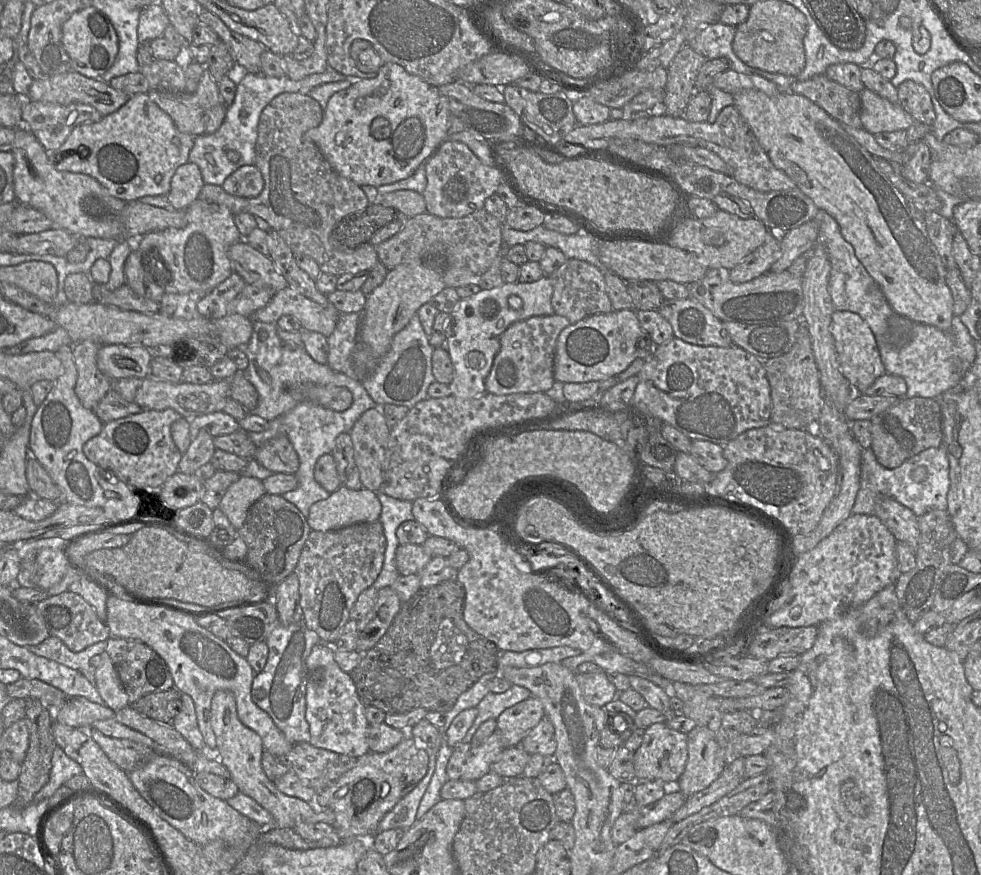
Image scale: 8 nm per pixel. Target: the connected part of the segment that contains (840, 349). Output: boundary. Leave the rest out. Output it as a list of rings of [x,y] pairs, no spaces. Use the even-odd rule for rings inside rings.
[[[835,310],[830,325],[840,371],[857,393],[864,393],[874,381],[886,373],[875,336],[868,324],[856,313]]]

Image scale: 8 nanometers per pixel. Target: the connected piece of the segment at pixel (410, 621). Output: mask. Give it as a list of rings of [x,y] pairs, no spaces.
[[[457,579],[420,588],[401,608],[385,635],[350,673],[362,704],[376,707],[385,714],[404,715],[418,708],[447,713],[458,697],[481,676],[498,668],[498,648],[492,641],[471,629],[463,617],[465,589]]]

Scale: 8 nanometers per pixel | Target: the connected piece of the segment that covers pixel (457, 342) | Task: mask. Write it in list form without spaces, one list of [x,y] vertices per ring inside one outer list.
[[[548,276],[531,283],[504,283],[499,287],[484,290],[469,298],[460,299],[450,313],[453,334],[447,338],[445,349],[454,367],[454,377],[449,384],[452,395],[471,399],[486,393],[485,380],[500,350],[500,336],[513,323],[533,316],[553,315],[551,298],[553,286]]]

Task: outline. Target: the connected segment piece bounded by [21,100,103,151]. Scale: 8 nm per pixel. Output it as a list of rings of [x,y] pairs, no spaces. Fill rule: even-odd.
[[[25,100],[21,126],[26,127],[46,151],[52,151],[65,142],[75,127],[97,122],[102,117],[100,112],[87,104],[60,105]]]

